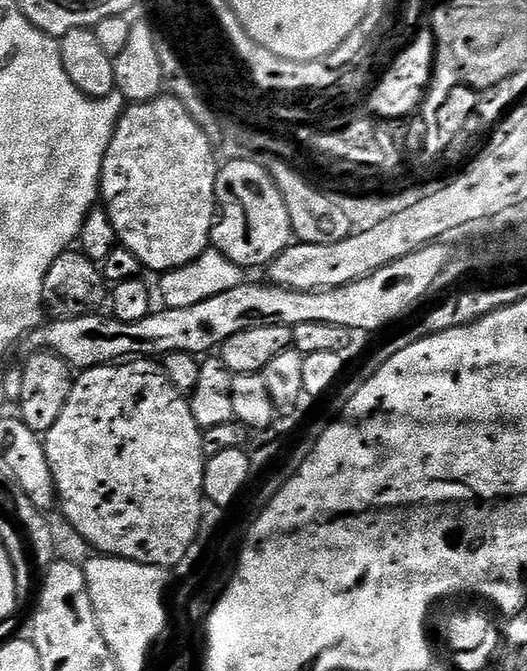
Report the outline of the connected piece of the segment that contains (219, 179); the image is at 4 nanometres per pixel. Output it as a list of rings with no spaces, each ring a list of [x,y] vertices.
[[[256,158],[244,161],[229,160],[216,174],[216,203],[219,218],[215,227],[212,228],[211,245],[227,256],[230,261],[243,268],[249,268],[249,266],[265,267],[275,260],[278,253],[284,252],[294,238],[284,195],[278,190],[278,186],[269,174],[267,167],[263,163],[259,164],[256,160]]]

